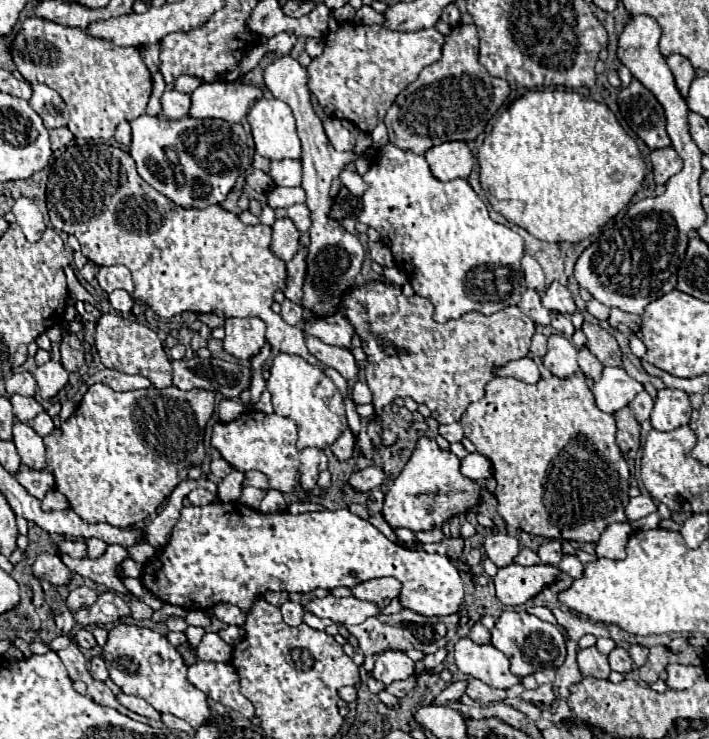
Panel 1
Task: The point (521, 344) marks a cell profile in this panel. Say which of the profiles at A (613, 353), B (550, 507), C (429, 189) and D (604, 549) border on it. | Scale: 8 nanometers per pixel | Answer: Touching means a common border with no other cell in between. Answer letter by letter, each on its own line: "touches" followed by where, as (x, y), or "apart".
A: apart
B: touches (476, 400)
C: touches (464, 314)
D: apart

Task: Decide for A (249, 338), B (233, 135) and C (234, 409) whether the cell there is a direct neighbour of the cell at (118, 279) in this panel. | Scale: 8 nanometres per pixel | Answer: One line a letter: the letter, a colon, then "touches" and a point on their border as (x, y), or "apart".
A: apart
B: apart
C: apart

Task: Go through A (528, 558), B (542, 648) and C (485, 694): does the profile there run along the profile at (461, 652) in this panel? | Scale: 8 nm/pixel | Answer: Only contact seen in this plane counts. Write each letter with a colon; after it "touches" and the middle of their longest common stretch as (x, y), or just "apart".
A: apart
B: touches (507, 658)
C: touches (488, 684)

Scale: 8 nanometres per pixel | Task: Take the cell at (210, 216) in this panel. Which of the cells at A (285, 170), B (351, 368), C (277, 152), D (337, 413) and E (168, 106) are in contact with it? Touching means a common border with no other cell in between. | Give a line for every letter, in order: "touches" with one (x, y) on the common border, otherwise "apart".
A: apart
B: touches (322, 362)
C: apart
D: touches (326, 375)
E: apart

